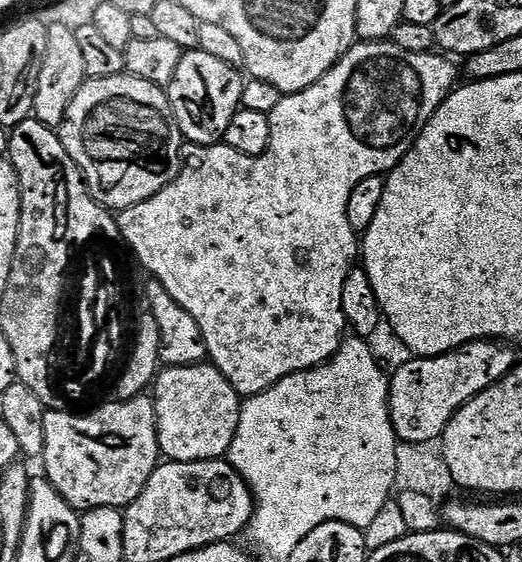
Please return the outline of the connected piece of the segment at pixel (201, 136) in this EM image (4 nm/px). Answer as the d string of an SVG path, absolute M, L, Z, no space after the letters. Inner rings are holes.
M203 50L185 51L180 65L176 67L176 76L172 76L168 87L170 107L183 139L196 146L213 146L221 143L228 132L228 124L232 124L232 116L236 116L242 105L242 93L245 87L244 74L239 67L224 64L224 60L216 60L216 56L211 56L209 52Z

